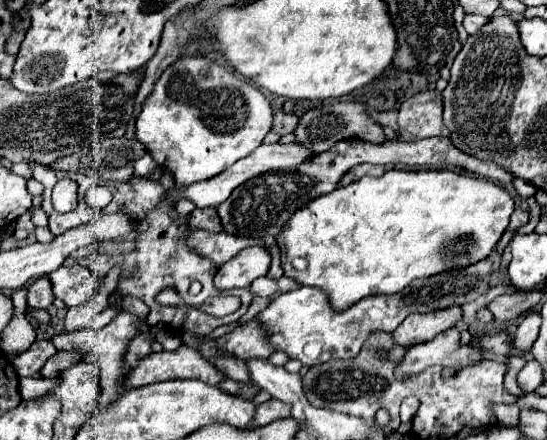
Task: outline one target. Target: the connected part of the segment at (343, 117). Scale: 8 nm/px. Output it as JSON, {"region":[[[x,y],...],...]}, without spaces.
{"region":[[[351,100],[327,102],[323,106],[307,110],[305,114],[301,114],[299,124],[293,134],[295,134],[295,142],[309,148],[313,154],[327,152],[337,142],[349,140],[349,138],[361,138],[361,140],[369,140],[369,142],[385,142],[383,128],[379,122],[373,120],[373,116],[369,114],[369,108],[363,102],[351,102]]]}

